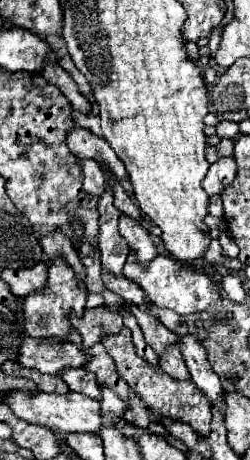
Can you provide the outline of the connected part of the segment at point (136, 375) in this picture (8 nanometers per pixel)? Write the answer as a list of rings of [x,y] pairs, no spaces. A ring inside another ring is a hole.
[[[124,327],[116,335],[102,337],[102,345],[110,353],[110,357],[116,361],[116,369],[118,369],[120,377],[124,377],[126,383],[130,385],[130,389],[136,391],[140,395],[140,399],[146,403],[152,421],[158,421],[158,417],[162,415],[162,417],[170,417],[174,421],[182,421],[182,423],[190,425],[202,437],[206,437],[210,433],[210,419],[212,419],[210,407],[212,407],[212,403],[208,401],[208,397],[192,381],[172,379],[160,367],[150,365],[146,359],[138,357],[136,347],[132,343],[132,333],[128,331],[128,327]]]

